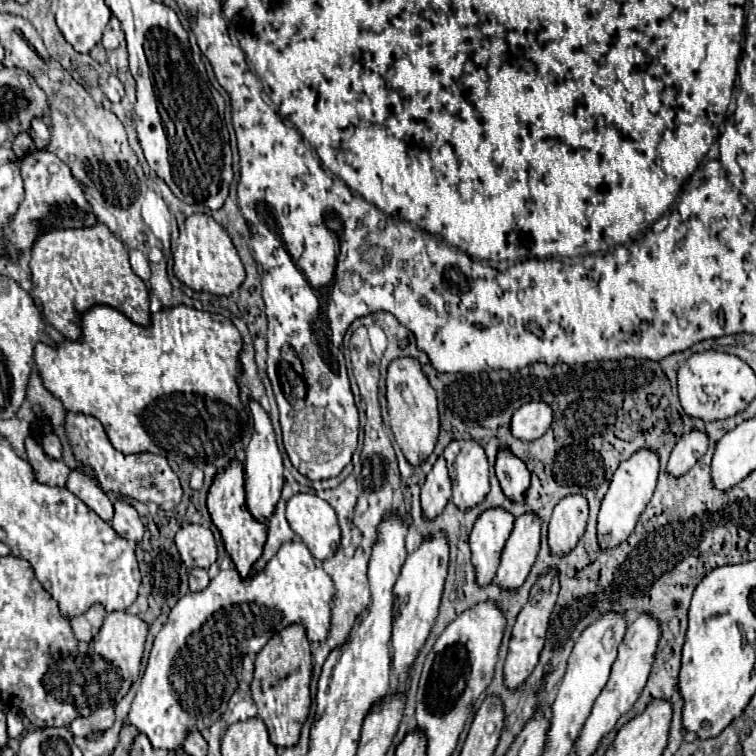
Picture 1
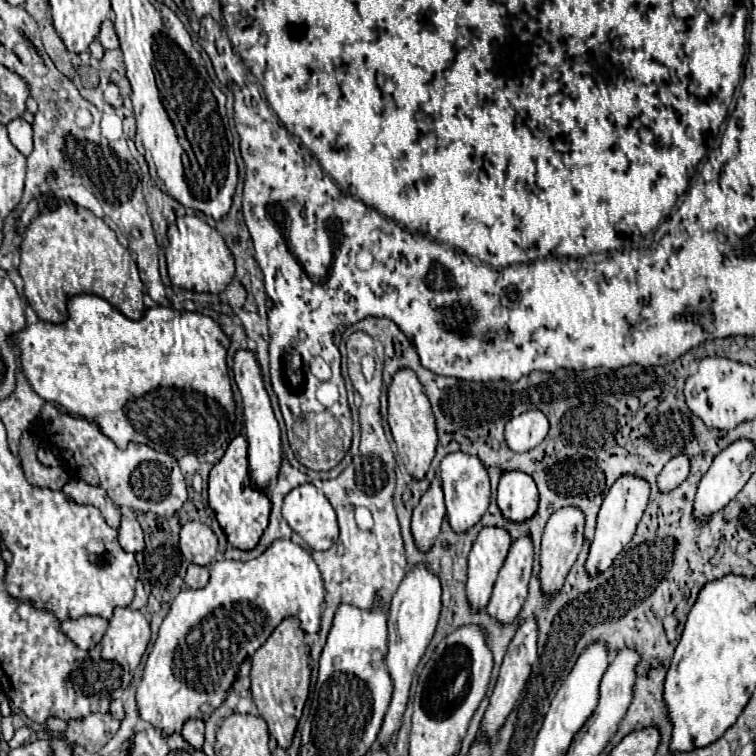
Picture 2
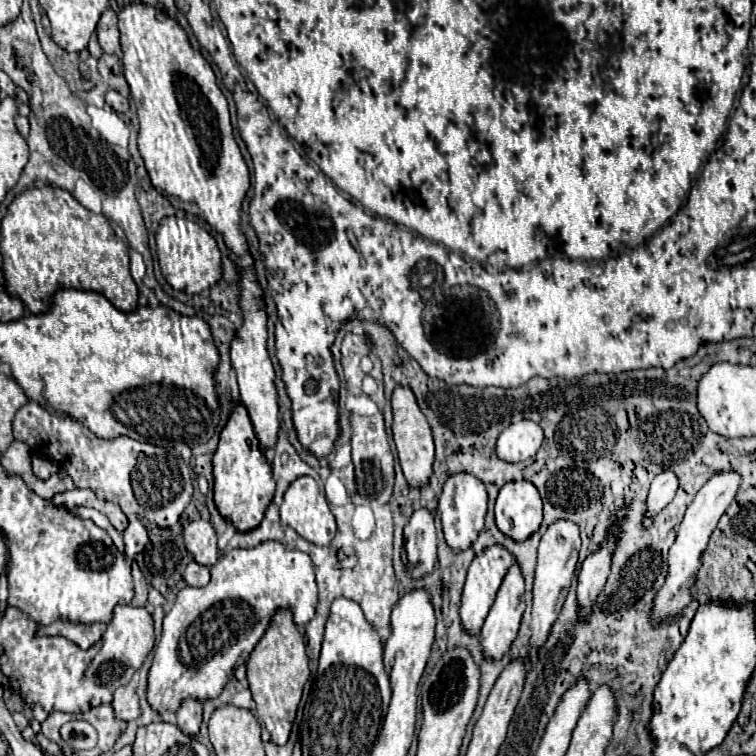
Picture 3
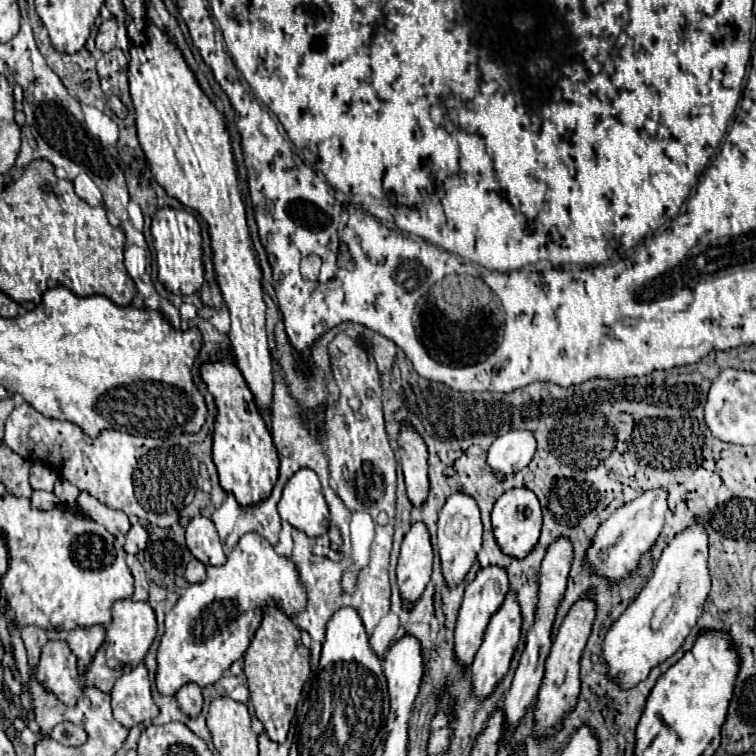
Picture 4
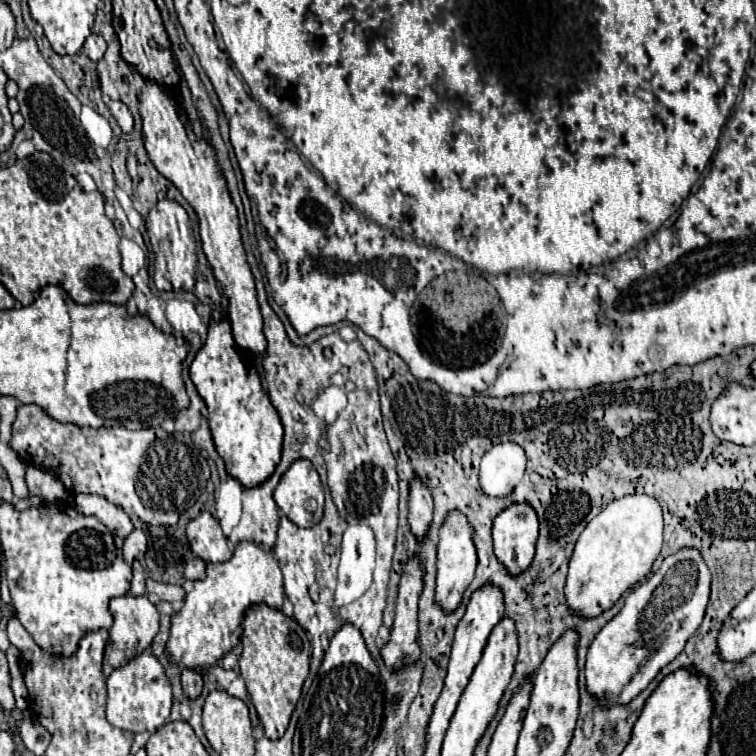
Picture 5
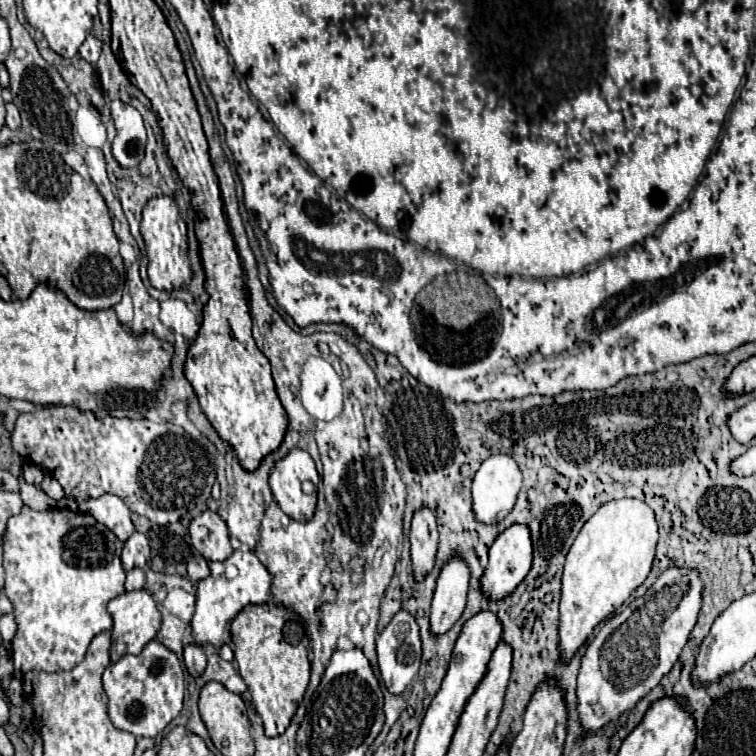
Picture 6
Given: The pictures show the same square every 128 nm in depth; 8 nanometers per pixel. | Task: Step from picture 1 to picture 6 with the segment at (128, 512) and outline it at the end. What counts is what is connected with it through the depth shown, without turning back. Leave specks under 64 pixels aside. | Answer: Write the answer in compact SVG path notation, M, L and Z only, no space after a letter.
M134 532L126 542L124 542L124 550L122 550L122 566L126 570L138 566L144 568L146 562L150 560L150 546L148 546L148 538L142 532Z

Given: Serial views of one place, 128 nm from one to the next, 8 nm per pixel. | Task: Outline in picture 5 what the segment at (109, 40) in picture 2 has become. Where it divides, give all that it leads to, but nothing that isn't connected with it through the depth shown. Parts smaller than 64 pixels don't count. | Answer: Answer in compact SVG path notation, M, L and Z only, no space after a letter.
M90 34L90 36L86 38L82 50L84 50L84 54L86 54L90 60L98 62L98 60L104 56L104 52L106 52L106 42L104 42L104 38L102 38L100 34Z

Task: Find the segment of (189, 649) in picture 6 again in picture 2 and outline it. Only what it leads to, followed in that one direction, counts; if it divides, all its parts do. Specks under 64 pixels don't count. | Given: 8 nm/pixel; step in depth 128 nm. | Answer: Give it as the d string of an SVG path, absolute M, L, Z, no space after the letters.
M188 720L182 728L182 738L196 750L202 750L204 744L204 722L202 720Z

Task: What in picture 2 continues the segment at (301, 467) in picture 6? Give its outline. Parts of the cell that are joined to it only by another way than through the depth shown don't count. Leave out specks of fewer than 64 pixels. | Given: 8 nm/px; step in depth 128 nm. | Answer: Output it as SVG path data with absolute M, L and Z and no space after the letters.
M314 484L294 488L284 498L282 516L312 550L328 550L338 540L336 514L324 492Z

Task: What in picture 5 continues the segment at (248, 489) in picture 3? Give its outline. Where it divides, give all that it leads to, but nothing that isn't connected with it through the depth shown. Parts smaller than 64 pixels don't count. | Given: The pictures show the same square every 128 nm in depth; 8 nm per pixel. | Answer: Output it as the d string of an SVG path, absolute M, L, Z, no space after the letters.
M222 318L220 322L210 322L208 340L194 358L190 366L190 376L196 384L198 394L208 406L210 432L216 450L226 464L228 476L238 480L244 488L256 488L266 482L280 462L282 424L268 396L262 390L252 356L236 348L226 318Z

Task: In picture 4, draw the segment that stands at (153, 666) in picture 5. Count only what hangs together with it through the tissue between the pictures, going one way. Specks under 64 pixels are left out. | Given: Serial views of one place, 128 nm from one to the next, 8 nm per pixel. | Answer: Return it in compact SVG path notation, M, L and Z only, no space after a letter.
M144 664L124 674L114 684L110 696L114 718L126 728L146 722L158 714L158 708L150 696L150 680Z

